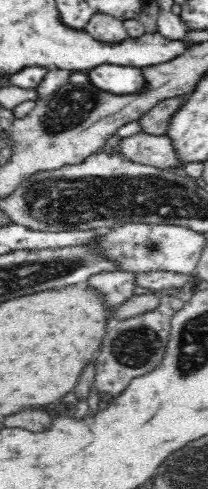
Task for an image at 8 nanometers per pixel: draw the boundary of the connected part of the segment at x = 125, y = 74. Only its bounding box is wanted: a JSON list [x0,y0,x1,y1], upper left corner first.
[88,64,147,94]

